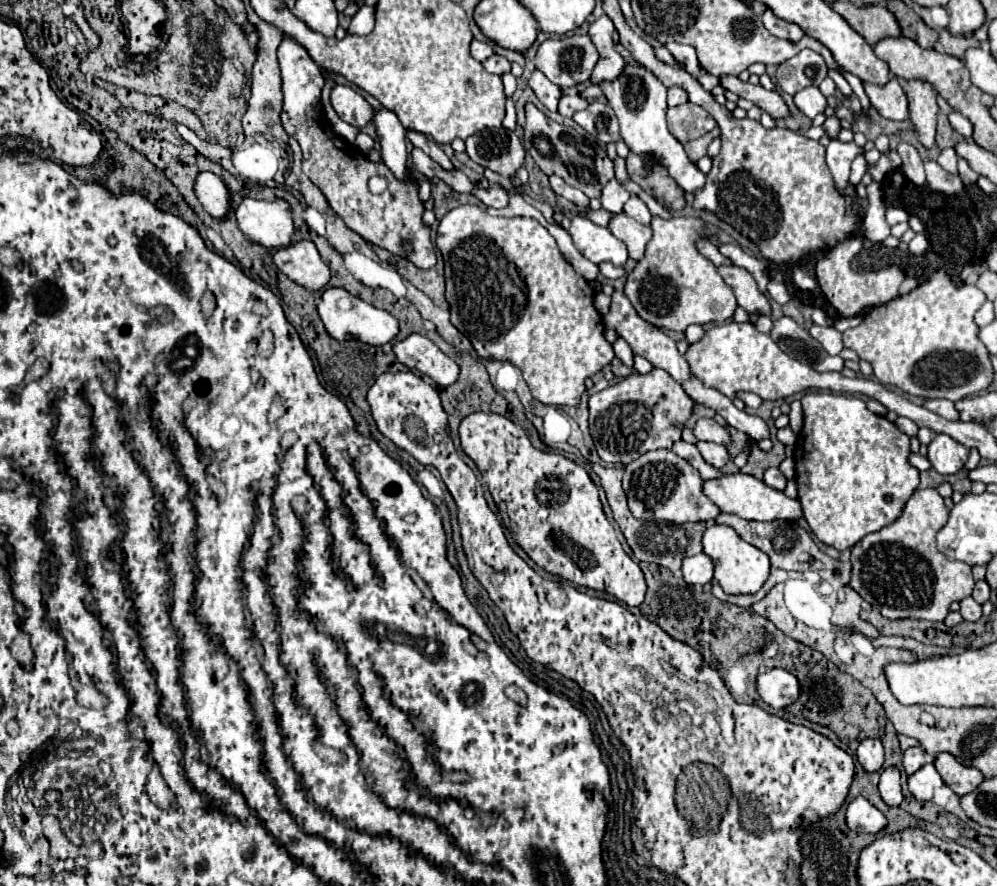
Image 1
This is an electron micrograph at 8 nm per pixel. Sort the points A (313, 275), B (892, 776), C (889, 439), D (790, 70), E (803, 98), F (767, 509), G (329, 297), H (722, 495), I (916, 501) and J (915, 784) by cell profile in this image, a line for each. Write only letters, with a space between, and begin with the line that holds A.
A
B
C
D
E
F H
G
I
J

